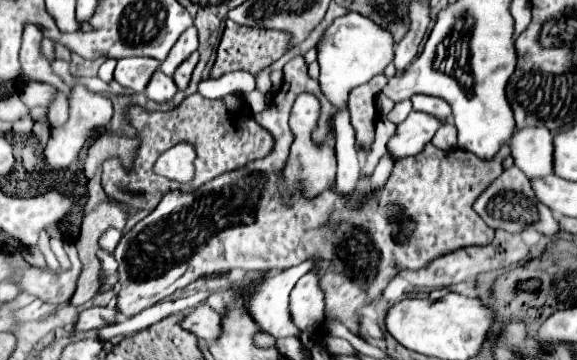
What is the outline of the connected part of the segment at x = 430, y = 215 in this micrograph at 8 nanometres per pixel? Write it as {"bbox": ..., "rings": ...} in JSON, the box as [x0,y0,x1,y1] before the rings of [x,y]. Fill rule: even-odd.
{"bbox":[114,55,510,335],"rings":[[[302,55],[290,59],[284,65],[284,83],[280,91],[272,97],[268,109],[264,113],[254,115],[254,119],[272,133],[276,145],[274,151],[264,157],[256,159],[242,169],[232,173],[220,175],[202,185],[202,189],[194,193],[172,191],[166,193],[160,205],[140,219],[128,233],[122,235],[114,257],[118,261],[118,311],[126,317],[134,317],[136,313],[156,305],[160,299],[170,297],[176,289],[184,289],[198,277],[212,275],[212,273],[226,273],[230,269],[244,269],[244,271],[284,271],[288,267],[300,265],[308,259],[316,259],[320,289],[324,293],[326,319],[336,319],[348,327],[354,335],[360,335],[358,311],[360,307],[378,299],[386,285],[402,271],[418,271],[424,265],[430,265],[434,259],[454,253],[454,249],[464,249],[470,245],[490,245],[494,241],[494,229],[490,229],[472,209],[474,201],[482,195],[486,185],[502,175],[504,159],[510,155],[510,149],[504,145],[492,161],[482,161],[474,157],[474,153],[456,149],[456,151],[440,151],[432,143],[426,145],[426,153],[414,157],[402,157],[394,163],[392,175],[388,177],[384,187],[378,187],[366,195],[350,193],[340,195],[336,187],[322,191],[318,197],[306,197],[302,189],[290,189],[286,185],[286,177],[282,177],[282,169],[286,167],[290,145],[294,135],[288,127],[288,115],[294,105],[294,99],[300,91],[310,91],[322,101],[322,119],[318,121],[318,129],[312,135],[312,141],[322,145],[326,133],[332,129],[334,119],[334,105],[326,101],[316,79],[308,75],[308,65]]]}

